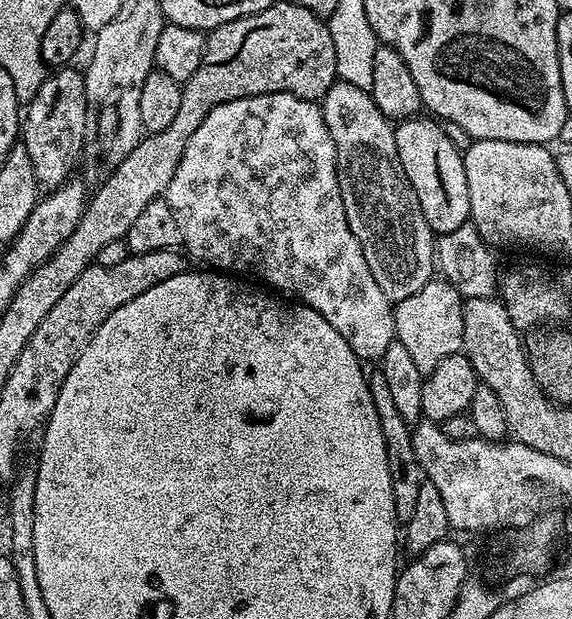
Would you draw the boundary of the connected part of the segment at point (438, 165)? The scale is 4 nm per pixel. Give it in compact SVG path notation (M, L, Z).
M427 115L408 117L395 125L397 155L401 155L401 167L417 191L417 203L421 203L421 215L429 223L432 234L442 235L456 231L469 221L469 183L465 183L463 154L445 135L442 124Z

